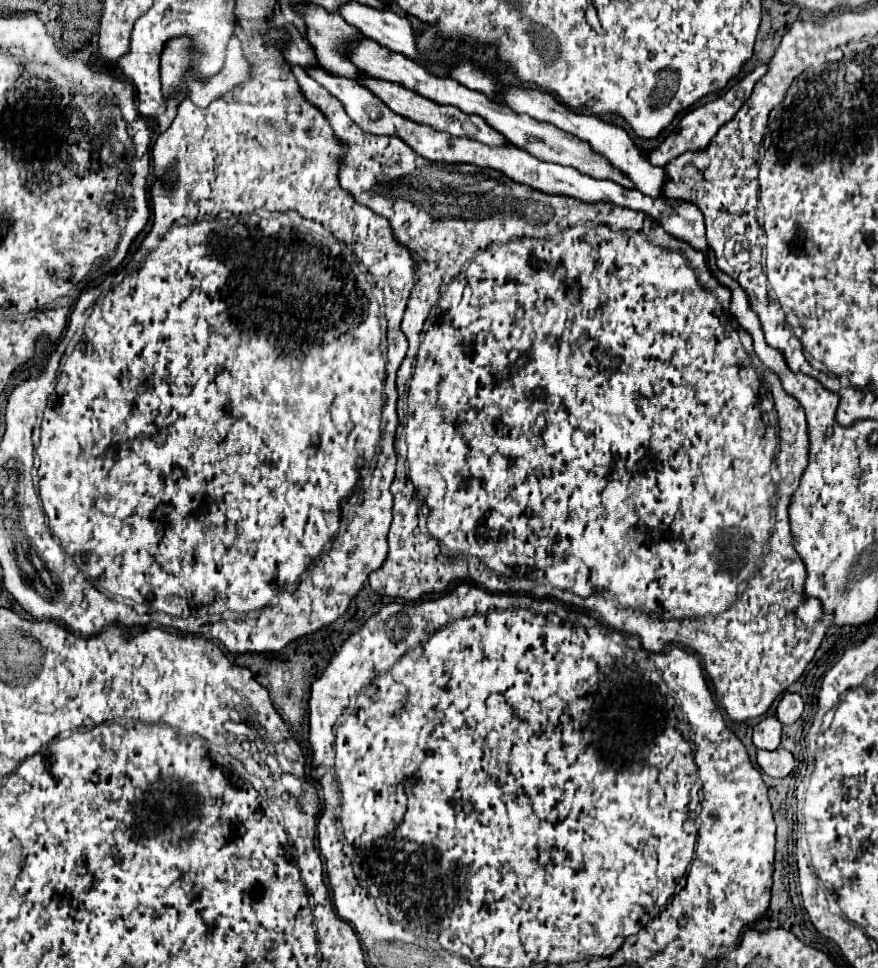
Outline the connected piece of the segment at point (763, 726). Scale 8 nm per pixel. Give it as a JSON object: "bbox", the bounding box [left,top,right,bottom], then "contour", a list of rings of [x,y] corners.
{"bbox":[753,716,781,750],"contour":[[[777,716],[763,718],[753,730],[753,744],[763,750],[775,750],[781,742],[781,722]]]}

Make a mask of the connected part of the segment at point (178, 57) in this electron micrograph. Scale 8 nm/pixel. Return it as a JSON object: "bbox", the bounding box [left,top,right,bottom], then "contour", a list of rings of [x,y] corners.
{"bbox":[161,34,251,106],"contour":[[[233,34],[227,48],[225,48],[225,64],[221,68],[221,72],[217,72],[215,76],[209,78],[197,78],[193,74],[191,68],[191,54],[189,54],[189,38],[171,38],[161,54],[161,78],[163,78],[163,96],[167,98],[175,98],[175,96],[183,96],[189,98],[195,106],[209,106],[213,100],[221,98],[223,94],[227,94],[229,90],[233,90],[235,86],[243,84],[245,80],[251,78],[251,62],[247,60],[247,56],[243,54],[243,46],[241,40]]]}

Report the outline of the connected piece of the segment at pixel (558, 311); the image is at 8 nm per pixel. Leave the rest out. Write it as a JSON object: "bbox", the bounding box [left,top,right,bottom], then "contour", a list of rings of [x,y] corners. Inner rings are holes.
{"bbox":[293,66,835,722],"contour":[[[293,66],[293,72],[295,72],[295,76],[297,76],[297,82],[299,82],[299,86],[301,86],[301,90],[303,90],[303,94],[305,94],[305,98],[307,98],[307,100],[309,100],[309,102],[311,102],[311,104],[313,104],[313,106],[319,106],[319,110],[323,110],[323,114],[325,114],[325,116],[327,116],[327,120],[329,120],[329,122],[331,122],[331,126],[333,126],[333,130],[335,130],[335,136],[337,136],[337,138],[339,138],[339,140],[341,140],[341,142],[345,142],[345,144],[347,144],[347,146],[349,146],[349,150],[347,150],[347,154],[345,154],[345,158],[343,158],[343,166],[341,166],[341,170],[339,170],[339,182],[341,182],[341,186],[343,186],[343,188],[345,188],[345,190],[347,190],[347,192],[351,192],[351,194],[353,194],[353,196],[355,196],[355,200],[357,200],[357,202],[361,202],[361,204],[365,204],[365,206],[369,206],[369,208],[371,208],[371,210],[373,210],[373,212],[377,212],[377,214],[381,214],[381,216],[385,216],[385,218],[387,218],[387,220],[389,220],[389,222],[391,222],[391,226],[393,226],[393,230],[395,230],[395,236],[397,236],[397,238],[399,238],[399,242],[403,242],[403,244],[405,244],[405,246],[409,246],[409,250],[411,250],[411,252],[415,252],[415,260],[417,260],[417,262],[419,262],[419,274],[417,274],[417,278],[419,278],[419,282],[417,282],[417,286],[415,286],[415,292],[411,292],[411,298],[409,298],[409,304],[407,304],[407,310],[405,310],[405,316],[403,316],[403,322],[401,322],[401,330],[403,330],[403,334],[405,334],[405,336],[407,336],[407,340],[409,340],[409,352],[407,352],[407,358],[405,358],[405,366],[401,366],[401,370],[411,370],[411,364],[413,364],[413,362],[415,362],[415,354],[417,354],[417,350],[419,350],[419,354],[417,354],[417,364],[415,364],[415,370],[413,370],[413,376],[411,376],[411,384],[409,384],[409,400],[407,400],[407,422],[405,422],[405,440],[407,440],[407,460],[405,460],[405,458],[401,458],[401,454],[397,454],[397,474],[395,474],[395,482],[393,482],[393,484],[391,484],[391,494],[393,494],[393,524],[391,524],[391,530],[389,530],[389,556],[387,556],[387,560],[385,560],[385,562],[383,562],[383,566],[381,566],[381,568],[379,568],[379,570],[375,570],[375,572],[371,572],[371,574],[369,574],[369,584],[371,584],[371,590],[373,590],[373,592],[377,592],[377,594],[381,594],[381,596],[389,596],[389,598],[403,598],[403,600],[409,600],[409,602],[415,602],[415,600],[421,600],[421,598],[423,598],[423,596],[427,596],[427,594],[443,594],[443,592],[447,592],[447,588],[449,588],[449,586],[451,586],[451,584],[453,584],[453,582],[457,582],[457,580],[459,580],[459,582],[463,582],[463,580],[467,580],[467,582],[477,582],[477,584],[481,584],[481,586],[485,586],[485,588],[487,588],[487,590],[491,590],[491,592],[515,592],[515,594],[527,594],[527,592],[529,592],[529,594],[533,594],[533,596],[537,596],[537,598],[551,598],[551,596],[553,596],[553,598],[557,598],[557,600],[561,600],[561,602],[563,602],[563,604],[571,604],[571,606],[575,606],[575,608],[583,608],[583,610],[593,610],[593,612],[597,612],[597,614],[599,614],[599,616],[601,616],[601,618],[603,618],[603,620],[605,620],[605,624],[607,624],[607,626],[611,626],[611,628],[615,628],[615,630],[623,630],[623,632],[629,632],[629,634],[635,634],[635,636],[637,636],[637,638],[639,638],[639,640],[641,640],[641,644],[643,644],[643,646],[645,646],[645,648],[647,648],[647,650],[651,650],[651,652],[661,652],[661,650],[663,650],[663,648],[667,648],[667,646],[669,646],[669,644],[679,644],[679,646],[687,646],[687,648],[691,648],[691,650],[695,650],[695,652],[697,652],[697,654],[699,654],[699,656],[701,656],[701,660],[703,660],[703,664],[705,664],[705,670],[707,670],[707,674],[709,674],[709,678],[711,678],[711,682],[713,682],[713,686],[715,686],[715,696],[717,696],[717,700],[719,700],[719,702],[721,702],[721,706],[723,706],[723,708],[725,708],[725,712],[727,712],[727,714],[729,714],[729,718],[731,718],[731,720],[735,720],[735,722],[745,722],[745,720],[749,720],[749,718],[757,718],[757,716],[763,716],[763,714],[765,714],[765,712],[767,712],[767,710],[769,710],[769,706],[771,706],[771,704],[773,704],[773,700],[775,700],[775,698],[777,698],[777,696],[781,696],[781,694],[783,694],[783,692],[785,692],[785,690],[787,690],[787,688],[789,688],[789,686],[791,686],[791,684],[795,684],[795,682],[797,682],[797,680],[799,680],[799,678],[801,678],[801,674],[803,674],[803,670],[805,670],[805,668],[807,668],[807,664],[809,664],[809,662],[811,662],[811,660],[813,660],[813,656],[815,656],[815,652],[817,652],[817,648],[819,648],[819,646],[821,646],[821,640],[823,640],[823,638],[825,638],[825,634],[827,634],[827,628],[829,628],[829,626],[831,626],[831,622],[833,622],[833,618],[835,618],[835,614],[831,614],[831,612],[825,612],[825,610],[823,610],[823,604],[821,604],[821,600],[815,600],[815,598],[805,598],[805,592],[803,592],[803,588],[805,588],[805,580],[807,580],[807,570],[805,570],[805,564],[803,564],[803,560],[801,560],[801,558],[799,558],[799,554],[797,554],[797,552],[795,552],[795,546],[793,546],[793,534],[791,534],[791,528],[789,528],[789,512],[787,512],[787,508],[789,508],[789,504],[791,504],[791,498],[793,498],[793,496],[791,496],[791,494],[795,494],[795,490],[797,490],[797,486],[799,486],[799,480],[801,480],[801,476],[803,476],[803,472],[805,472],[805,468],[807,468],[807,462],[809,462],[809,460],[807,460],[807,458],[809,458],[809,432],[807,432],[807,420],[805,420],[805,410],[803,410],[803,406],[801,406],[801,404],[799,404],[799,402],[797,402],[797,400],[795,400],[795,398],[793,398],[793,396],[789,396],[789,394],[787,394],[787,392],[785,392],[785,390],[783,390],[783,388],[781,388],[781,382],[779,382],[779,378],[777,378],[777,376],[775,376],[775,374],[771,374],[771,370],[767,370],[767,372],[765,372],[765,378],[767,378],[767,386],[769,386],[769,390],[771,390],[771,394],[773,394],[773,400],[775,400],[775,410],[777,410],[777,418],[779,418],[779,436],[777,436],[777,430],[775,430],[775,428],[774,428],[774,427],[768,427],[768,428],[765,428],[765,422],[761,422],[761,408],[759,408],[759,406],[757,406],[757,404],[759,404],[759,390],[761,390],[761,378],[759,378],[759,374],[757,374],[757,370],[755,370],[755,368],[753,368],[753,366],[751,366],[751,358],[749,358],[749,354],[747,354],[747,352],[745,352],[745,350],[743,350],[743,344],[741,344],[741,340],[739,340],[739,334],[737,334],[737,330],[735,330],[735,328],[733,328],[733,324],[731,324],[731,316],[729,316],[729,314],[727,314],[727,312],[725,312],[725,310],[723,310],[723,306],[721,306],[721,304],[719,304],[719,300],[717,300],[717,298],[715,298],[715,296],[713,296],[713,294],[711,294],[711,292],[707,292],[707,290],[703,290],[703,288],[701,288],[701,284],[699,284],[699,280],[697,280],[697,276],[695,276],[695,272],[693,272],[693,268],[691,268],[691,266],[689,266],[689,262],[687,262],[687,258],[685,258],[685,256],[683,256],[683,254],[685,254],[685,250],[687,250],[687,248],[689,248],[689,246],[687,246],[687,244],[683,244],[683,242],[679,242],[679,246],[669,246],[669,244],[671,244],[671,236],[669,236],[669,234],[667,234],[667,232],[665,232],[665,230],[663,230],[663,228],[661,228],[661,226],[659,226],[659,222],[655,222],[655,220],[653,220],[653,218],[651,218],[651,216],[647,216],[647,214],[643,214],[643,212],[635,212],[635,210],[627,210],[627,208],[619,208],[619,206],[615,206],[615,204],[607,204],[607,202],[591,202],[591,204],[589,204],[589,202],[583,202],[583,200],[577,200],[577,198],[567,198],[567,196],[551,196],[551,194],[545,194],[545,192],[539,192],[539,190],[535,190],[535,188],[531,188],[531,186],[525,186],[525,184],[519,184],[519,182],[513,182],[513,180],[509,180],[509,178],[501,178],[501,180],[497,180],[497,178],[491,178],[491,174],[487,174],[487,172],[493,172],[493,170],[487,170],[487,168],[481,168],[481,172],[463,172],[463,170],[451,170],[451,168],[473,168],[473,166],[465,166],[465,164],[445,164],[445,162],[427,162],[427,160],[425,160],[425,158],[421,158],[421,156],[417,156],[417,154],[415,154],[415,152],[413,152],[413,150],[411,150],[411,148],[409,148],[409,146],[407,146],[407,144],[405,144],[405,142],[403,142],[403,140],[399,140],[399,138],[395,138],[395,136],[375,136],[375,134],[367,134],[367,132],[365,132],[365,130],[361,130],[361,128],[359,128],[359,126],[357,126],[357,124],[355,124],[355,122],[353,122],[353,120],[351,120],[351,118],[349,118],[349,116],[347,116],[347,112],[345,112],[345,110],[343,110],[343,104],[341,104],[341,102],[339,102],[339,100],[337,100],[337,98],[335,98],[335,96],[331,96],[331,94],[329,94],[329,92],[327,92],[327,90],[325,90],[325,88],[323,88],[323,86],[321,86],[321,84],[317,84],[317,82],[315,82],[315,80],[313,80],[313,78],[311,78],[311,76],[309,76],[309,74],[307,74],[307,72],[305,72],[305,70],[303,70],[303,68],[301,68],[301,66]],[[427,318],[429,318],[429,320],[431,320],[431,326],[429,326],[429,330],[427,330],[427,332],[425,332],[425,338],[423,338],[423,342],[421,342],[421,348],[419,348],[419,334],[421,334],[421,330],[423,330],[423,324],[425,324],[425,320],[427,320]],[[775,456],[777,456],[777,468],[779,468],[779,472],[781,472],[781,478],[783,478],[783,480],[781,480],[781,484],[779,484],[779,486],[777,486],[777,492],[779,492],[779,500],[777,500],[777,504],[775,504],[775,512],[777,512],[777,516],[775,516],[775,530],[773,530],[773,536],[771,536],[771,526],[773,526],[773,496],[775,496],[775,482],[773,482],[773,480],[771,480],[771,476],[769,476],[769,474],[771,474],[771,466],[775,466]],[[409,482],[413,482],[413,486],[415,486],[415,494],[419,494],[419,500],[413,500],[413,492],[411,492],[411,486],[409,486]],[[769,538],[771,538],[771,554],[773,554],[773,560],[765,560],[765,562],[763,562],[763,556],[765,556],[765,554],[767,554],[767,552],[769,552],[769,550],[767,550],[767,548],[769,548]]]}

